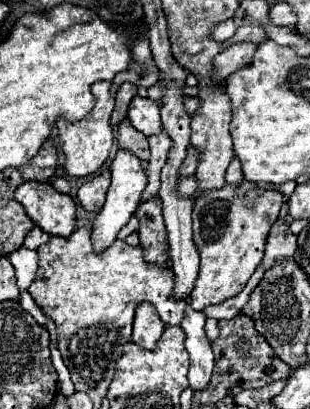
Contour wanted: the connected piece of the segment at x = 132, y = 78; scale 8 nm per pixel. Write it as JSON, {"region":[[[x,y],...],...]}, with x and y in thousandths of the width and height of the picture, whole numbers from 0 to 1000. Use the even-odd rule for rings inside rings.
{"region":[[[455,86],[448,95],[435,95],[435,115],[423,120],[429,134],[435,134],[435,154],[423,154],[416,174],[397,174],[384,183],[371,183],[365,193],[365,213],[358,213],[358,227],[371,232],[384,208],[416,198],[429,208],[455,208],[455,213],[494,213],[513,193],[513,174],[506,174],[506,159],[487,139],[487,125],[481,125],[481,105],[474,105],[474,90]]]}

